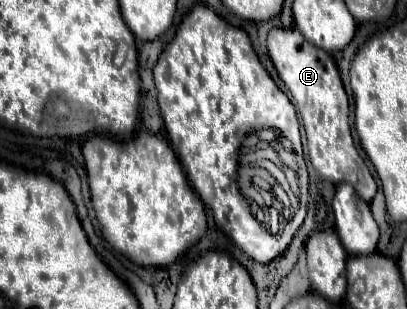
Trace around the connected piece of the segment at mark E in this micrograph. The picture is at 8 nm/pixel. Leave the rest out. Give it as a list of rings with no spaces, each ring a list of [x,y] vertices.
[[[285,27],[269,31],[267,49],[281,81],[289,89],[303,119],[311,165],[325,181],[331,181],[335,185],[343,181],[351,183],[359,197],[369,203],[375,197],[377,183],[353,143],[349,127],[349,99],[333,57],[327,55],[327,51],[319,51],[319,47],[307,43],[307,39],[303,39],[297,29]]]

